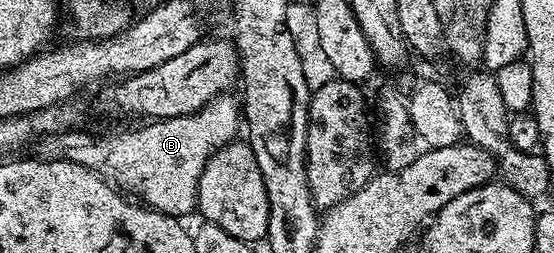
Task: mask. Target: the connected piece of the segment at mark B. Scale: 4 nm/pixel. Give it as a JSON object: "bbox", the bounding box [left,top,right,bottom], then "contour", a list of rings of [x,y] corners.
{"bbox":[35,94,243,218],"contour":[[[229,94],[216,96],[207,106],[192,112],[190,116],[154,119],[142,123],[145,125],[134,132],[119,132],[106,140],[78,130],[38,136],[35,156],[38,160],[70,160],[79,166],[87,166],[118,189],[142,196],[145,199],[142,201],[154,212],[185,218],[189,211],[192,213],[196,209],[199,178],[209,159],[224,144],[232,144],[238,139],[237,127],[242,127],[243,112],[238,101],[236,104],[231,97]]]}

